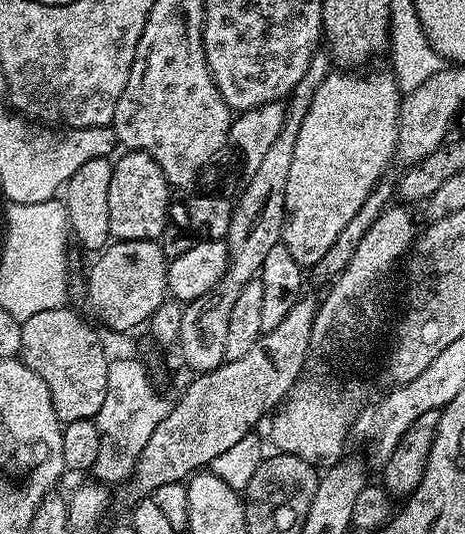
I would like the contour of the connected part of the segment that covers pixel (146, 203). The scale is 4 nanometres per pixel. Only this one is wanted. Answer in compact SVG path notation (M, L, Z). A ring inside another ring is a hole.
M130 150L122 155L121 159L113 162L111 188L107 191L110 235L118 242L160 239L166 233L165 221L169 218L169 181L150 154L141 150Z

